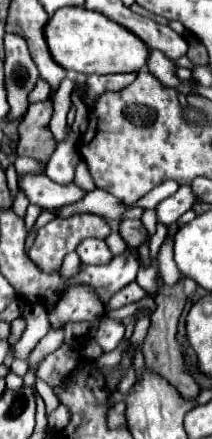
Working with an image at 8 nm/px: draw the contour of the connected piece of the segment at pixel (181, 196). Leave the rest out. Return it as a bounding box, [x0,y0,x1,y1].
[156,187,196,225]

